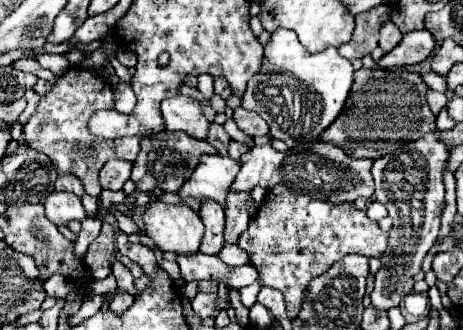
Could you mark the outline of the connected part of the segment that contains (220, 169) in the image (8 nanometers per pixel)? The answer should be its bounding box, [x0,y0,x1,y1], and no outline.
[179,155,241,207]

